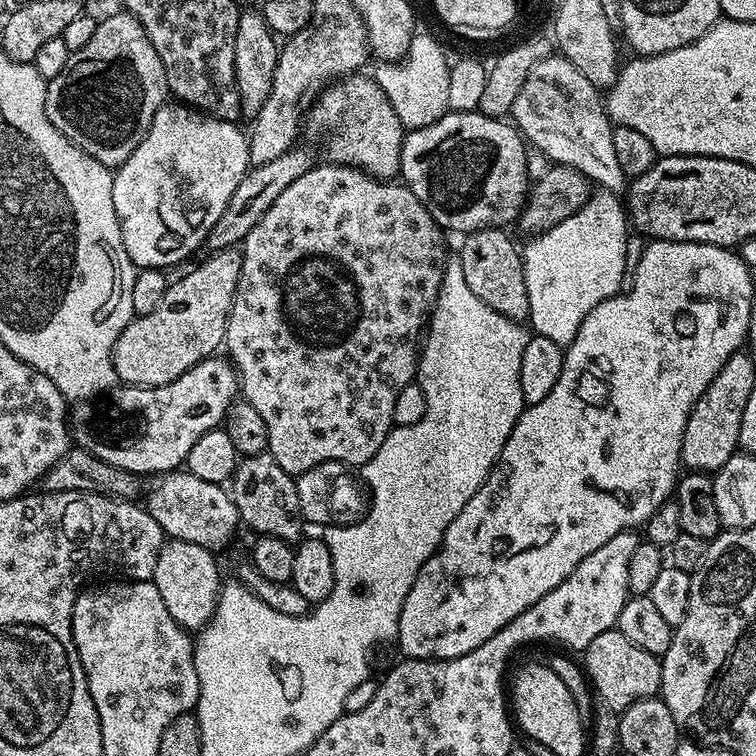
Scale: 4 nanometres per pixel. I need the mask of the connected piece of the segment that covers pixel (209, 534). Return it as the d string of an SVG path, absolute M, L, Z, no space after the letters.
M186 470L165 472L152 484L148 492L146 507L150 518L162 526L165 537L194 542L209 550L224 548L232 540L236 528L241 527L240 515L234 506L231 495L221 485L202 482Z

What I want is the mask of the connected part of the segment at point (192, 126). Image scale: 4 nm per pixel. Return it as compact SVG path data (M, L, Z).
M165 102L154 114L150 130L138 142L130 158L113 173L115 212L127 256L137 269L158 268L168 270L171 264L184 260L196 247L208 239L210 230L222 210L230 202L230 194L238 190L238 182L250 167L248 162L248 137L236 129L231 120L209 116L183 102Z

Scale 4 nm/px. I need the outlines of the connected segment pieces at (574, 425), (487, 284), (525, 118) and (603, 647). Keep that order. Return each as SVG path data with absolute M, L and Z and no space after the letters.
M652 240L645 244L648 245L644 253L637 260L635 257L630 272L632 289L598 302L598 306L586 314L578 326L578 334L574 334L574 342L564 348L562 374L558 374L554 390L550 390L542 402L525 407L514 430L510 430L510 438L506 438L506 446L502 446L502 454L496 459L484 485L477 490L474 498L470 498L470 502L466 502L466 506L462 506L462 510L458 510L458 518L446 526L446 534L438 550L414 578L414 586L410 594L406 594L406 604L402 606L398 633L398 645L407 659L449 660L470 654L470 650L478 650L478 646L482 646L486 638L494 638L494 634L498 634L506 622L522 614L522 610L534 606L538 598L558 587L575 570L578 562L582 562L582 558L590 558L590 554L594 554L598 546L606 546L614 534L639 529L639 524L640 527L647 525L648 519L673 495L682 468L682 434L686 430L690 410L694 410L698 398L702 398L710 382L714 382L718 370L722 370L729 358L745 347L750 322L750 298L754 295L754 272L732 248L719 248L713 244L683 244L677 240Z
M480 228L467 233L460 244L458 259L462 266L462 278L490 310L498 310L511 320L521 322L529 319L528 291L524 277L524 258L521 249L507 236L504 228Z
M547 56L526 74L510 116L521 137L542 155L549 156L553 165L573 168L603 191L617 194L625 191L626 177L622 166L618 166L618 158L614 158L614 125L608 118L605 101L565 56Z
M618 630L603 632L583 649L582 659L586 675L594 689L595 695L608 708L619 714L634 702L656 696L660 690L660 660L642 646L634 646L626 634Z

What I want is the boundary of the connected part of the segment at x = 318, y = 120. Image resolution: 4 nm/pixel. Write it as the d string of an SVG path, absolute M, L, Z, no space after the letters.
M353 74L333 80L312 102L306 124L324 135L324 152L333 164L356 168L377 180L391 181L399 173L406 130L390 106L390 98L371 75Z

